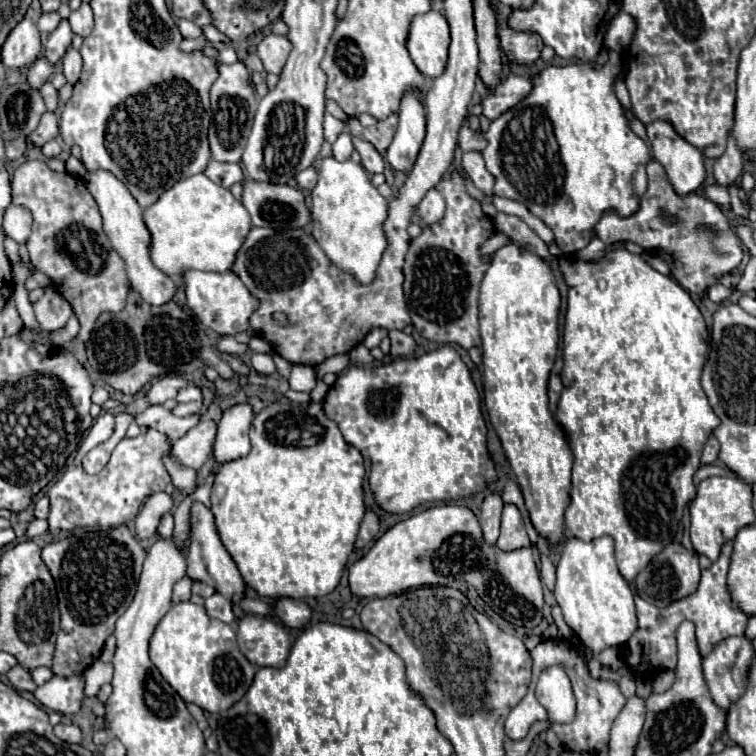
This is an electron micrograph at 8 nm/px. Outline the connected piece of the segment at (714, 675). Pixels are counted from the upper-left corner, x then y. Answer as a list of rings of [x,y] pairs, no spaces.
[[[733,636],[733,638],[725,638],[723,642],[719,642],[713,652],[703,658],[703,678],[709,690],[711,700],[723,710],[727,712],[733,702],[737,702],[737,698],[741,698],[741,694],[745,692],[747,680],[749,680],[749,666],[755,658],[751,640],[747,640],[745,636]]]

